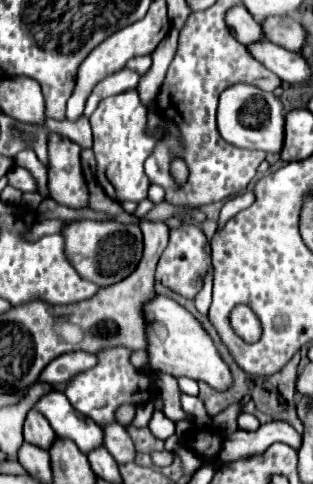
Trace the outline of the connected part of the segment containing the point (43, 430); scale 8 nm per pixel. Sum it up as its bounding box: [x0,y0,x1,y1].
[24,410,56,450]

